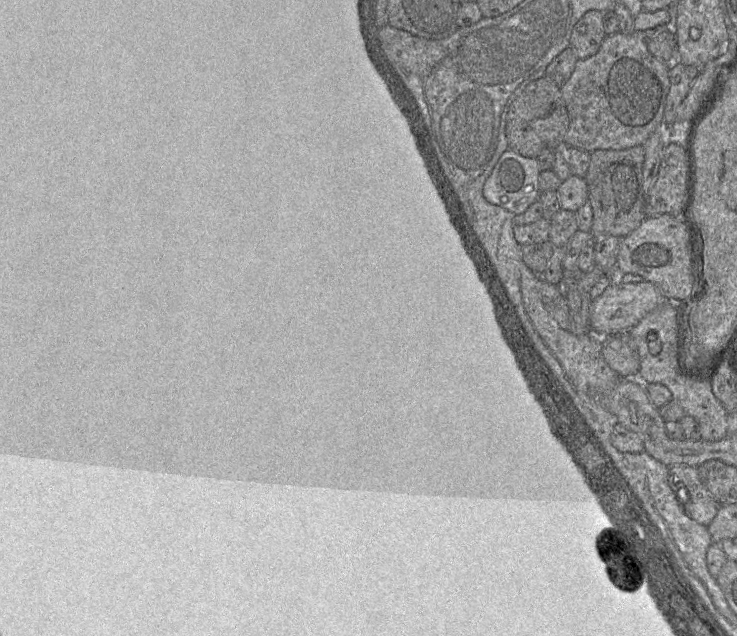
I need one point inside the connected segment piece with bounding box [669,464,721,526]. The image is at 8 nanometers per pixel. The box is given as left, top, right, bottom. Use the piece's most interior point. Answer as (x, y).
(698, 503)

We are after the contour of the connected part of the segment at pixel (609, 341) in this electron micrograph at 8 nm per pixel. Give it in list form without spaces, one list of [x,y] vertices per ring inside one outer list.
[[[629,333],[601,337],[602,355],[610,366],[623,379],[637,379],[640,367],[636,343]]]

